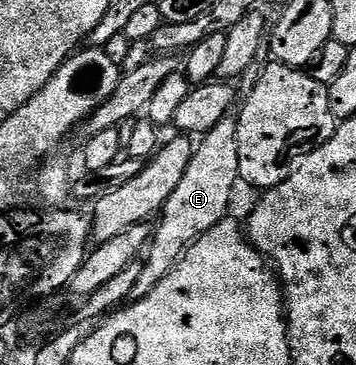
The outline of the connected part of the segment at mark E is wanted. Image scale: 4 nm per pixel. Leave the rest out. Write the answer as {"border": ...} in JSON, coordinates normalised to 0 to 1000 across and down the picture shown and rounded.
{"border":[[[646,321],[615,332],[604,353],[562,373],[542,405],[537,452],[525,474],[503,493],[492,529],[463,553],[447,581],[452,614],[435,622],[402,699],[390,770],[379,770],[371,803],[376,822],[413,814],[458,759],[469,759],[497,734],[497,718],[522,688],[570,649],[604,616],[615,616],[646,586],[643,553],[654,545],[654,521],[671,512],[671,386],[666,384],[666,332]]]}

